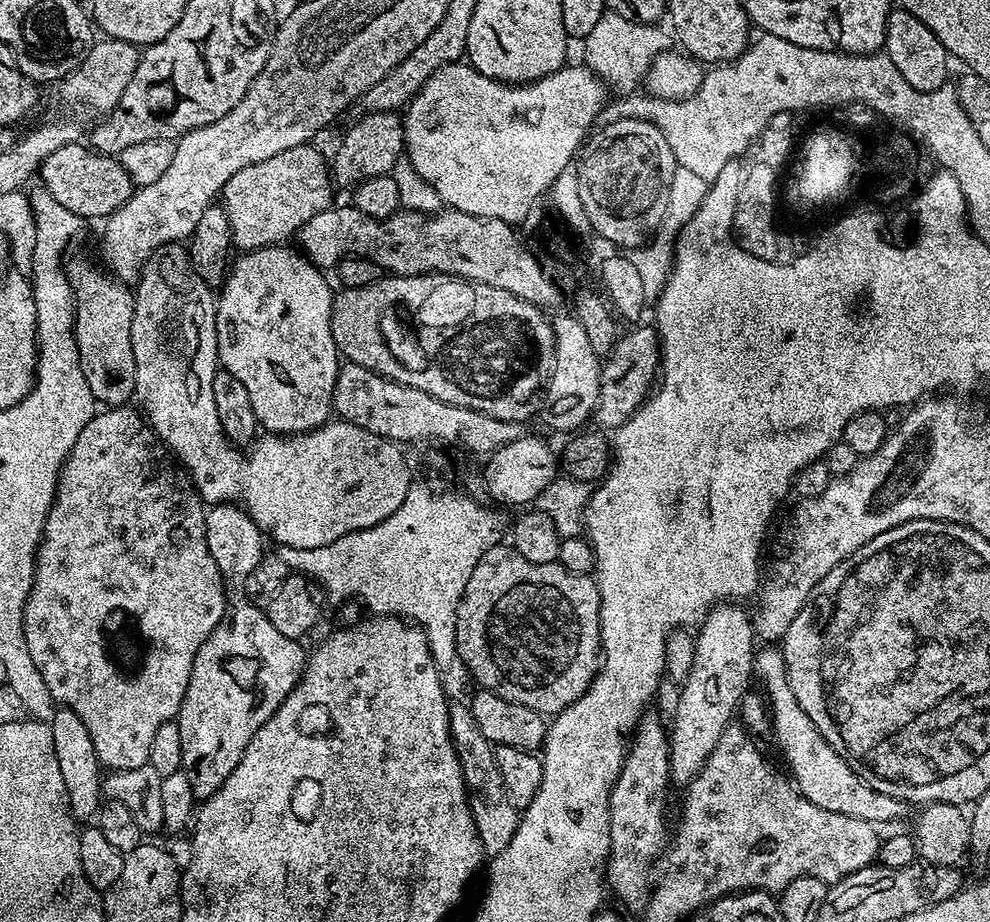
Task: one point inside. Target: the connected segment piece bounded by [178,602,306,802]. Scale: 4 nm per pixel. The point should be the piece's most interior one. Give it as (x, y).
(245, 670)

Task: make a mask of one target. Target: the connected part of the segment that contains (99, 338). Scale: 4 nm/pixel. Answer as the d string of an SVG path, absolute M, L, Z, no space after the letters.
M72 255L66 260L68 281L76 297L76 345L82 374L86 374L86 383L97 402L104 406L124 406L136 394L134 346L130 338L136 298L129 285L93 260Z

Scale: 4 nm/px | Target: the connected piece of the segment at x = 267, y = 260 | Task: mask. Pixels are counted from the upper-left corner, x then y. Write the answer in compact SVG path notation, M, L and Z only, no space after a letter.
M273 246L271 248L255 248L253 252L244 252L235 257L230 271L224 278L224 283L218 292L216 302L216 354L223 371L234 374L242 386L246 386L246 394L250 394L250 406L254 406L256 423L265 433L277 436L296 436L299 432L312 432L315 428L329 423L333 415L332 395L336 379L340 373L341 361L338 359L336 344L332 340L332 302L334 288L328 285L323 271L309 262L308 257L301 254L295 247Z

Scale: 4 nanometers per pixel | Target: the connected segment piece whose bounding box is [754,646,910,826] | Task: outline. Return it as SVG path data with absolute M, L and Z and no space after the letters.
M764 646L754 656L754 676L766 697L766 703L770 713L770 732L776 735L776 742L780 746L780 752L792 771L791 779L800 795L805 796L811 804L822 810L834 810L834 814L846 814L850 818L866 820L873 826L888 824L899 816L904 816L910 811L907 800L896 800L893 796L882 794L874 790L847 764L822 738L818 726L810 722L806 710L798 706L798 698L794 698L794 690L788 681L788 670L784 661L784 653L779 647Z

